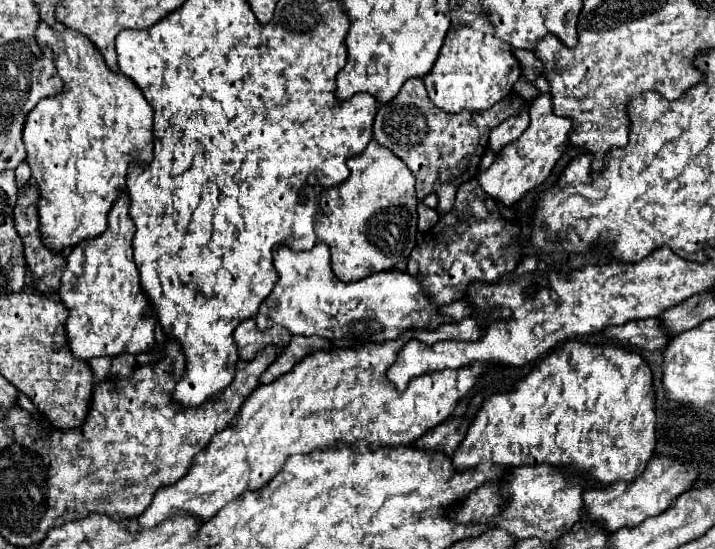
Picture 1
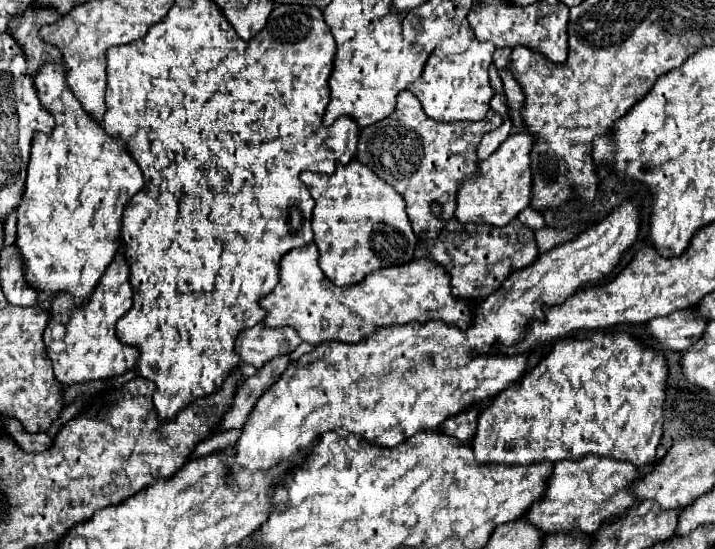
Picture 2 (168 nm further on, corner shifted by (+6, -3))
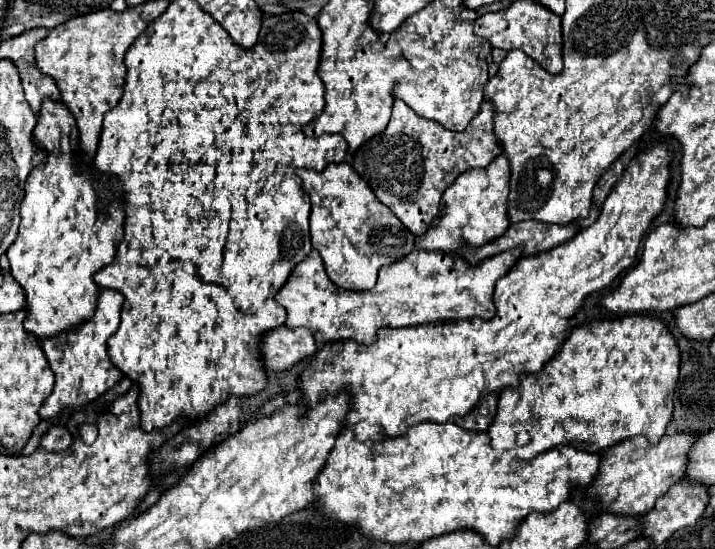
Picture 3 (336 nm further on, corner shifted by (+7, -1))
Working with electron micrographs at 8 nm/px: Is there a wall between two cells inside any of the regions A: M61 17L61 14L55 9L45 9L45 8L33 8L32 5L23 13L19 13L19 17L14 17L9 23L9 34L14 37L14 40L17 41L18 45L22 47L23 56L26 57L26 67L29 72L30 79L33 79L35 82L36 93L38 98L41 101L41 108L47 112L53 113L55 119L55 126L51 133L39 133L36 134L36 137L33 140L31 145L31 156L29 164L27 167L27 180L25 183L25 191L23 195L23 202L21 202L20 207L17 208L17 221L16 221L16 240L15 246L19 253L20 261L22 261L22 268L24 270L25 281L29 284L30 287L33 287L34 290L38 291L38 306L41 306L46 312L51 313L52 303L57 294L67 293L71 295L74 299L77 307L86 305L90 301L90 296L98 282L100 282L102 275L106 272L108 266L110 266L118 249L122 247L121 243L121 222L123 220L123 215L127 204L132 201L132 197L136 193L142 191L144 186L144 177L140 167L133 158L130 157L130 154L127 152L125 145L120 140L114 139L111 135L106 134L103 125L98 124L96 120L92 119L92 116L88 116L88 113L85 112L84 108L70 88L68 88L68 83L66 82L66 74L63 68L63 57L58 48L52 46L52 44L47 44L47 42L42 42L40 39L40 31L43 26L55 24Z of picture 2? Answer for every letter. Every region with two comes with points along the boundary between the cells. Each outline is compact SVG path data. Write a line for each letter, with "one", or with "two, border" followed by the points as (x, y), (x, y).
A: two, border (62, 65), (46, 63), (37, 72), (34, 79)

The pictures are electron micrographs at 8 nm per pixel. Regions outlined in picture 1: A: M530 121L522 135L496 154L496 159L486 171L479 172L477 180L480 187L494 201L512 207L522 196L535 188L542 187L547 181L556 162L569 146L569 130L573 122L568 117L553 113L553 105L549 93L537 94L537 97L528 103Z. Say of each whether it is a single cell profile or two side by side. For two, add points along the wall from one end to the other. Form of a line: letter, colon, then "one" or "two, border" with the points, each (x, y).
A: one

